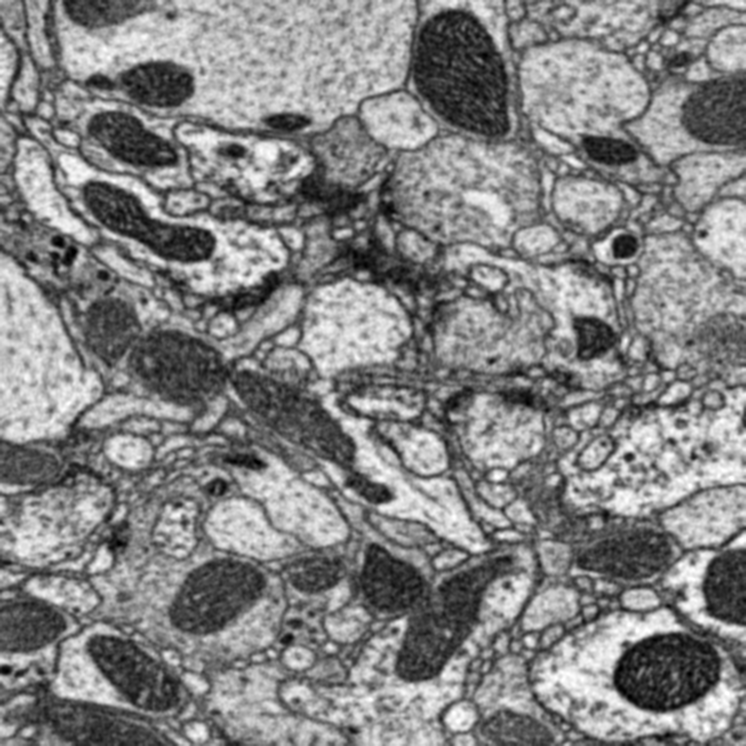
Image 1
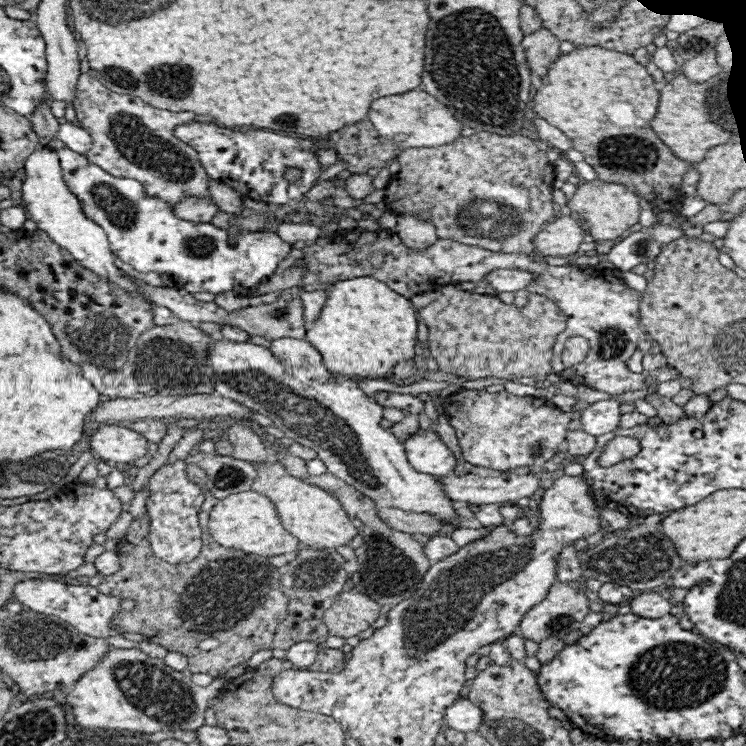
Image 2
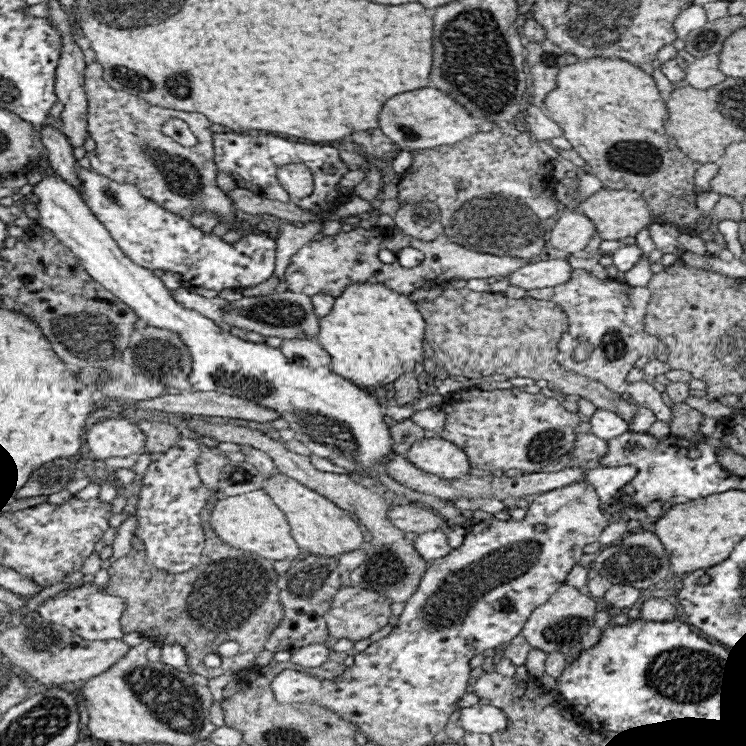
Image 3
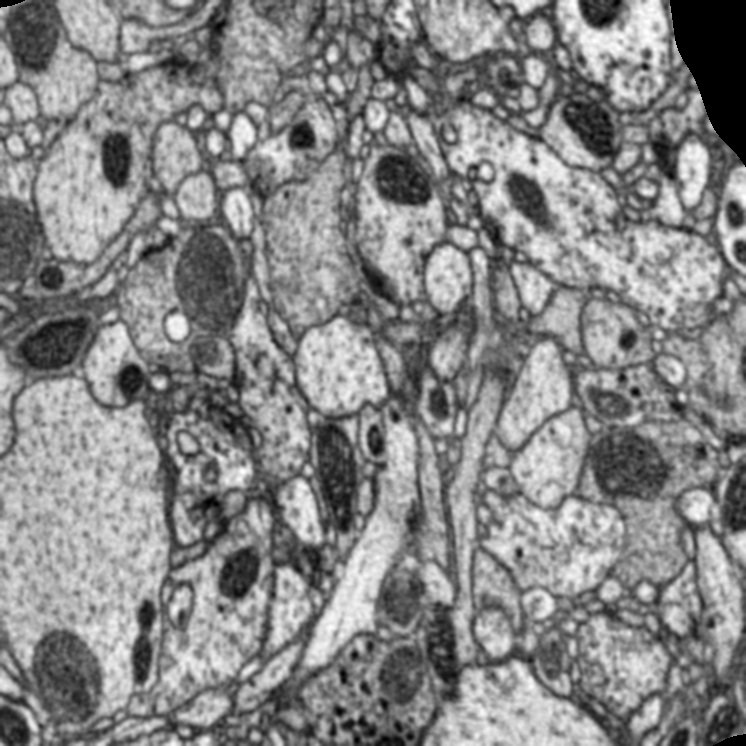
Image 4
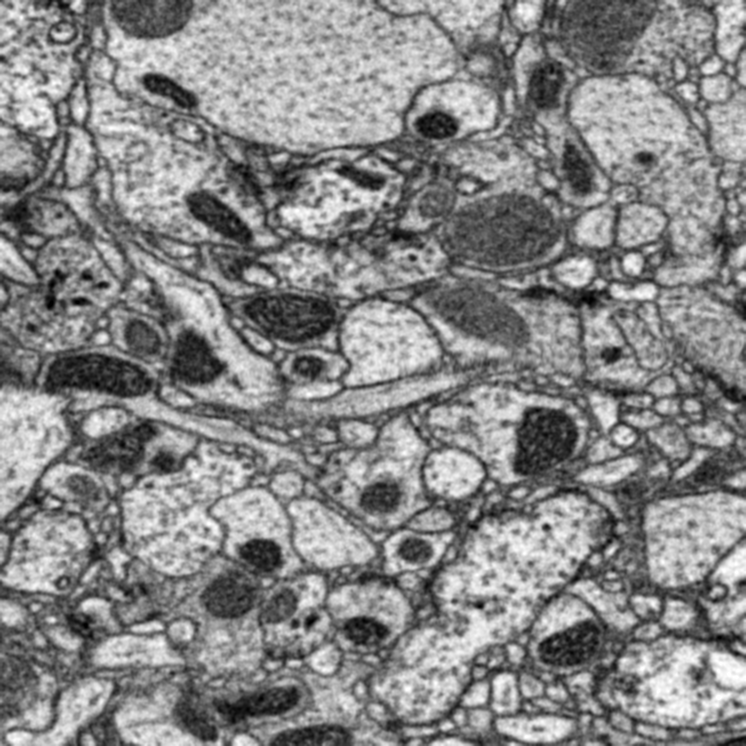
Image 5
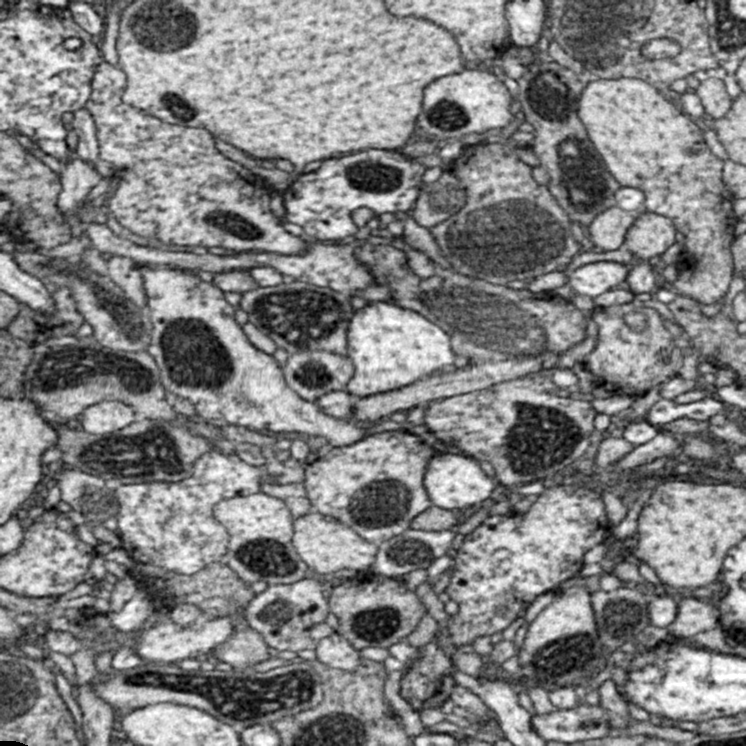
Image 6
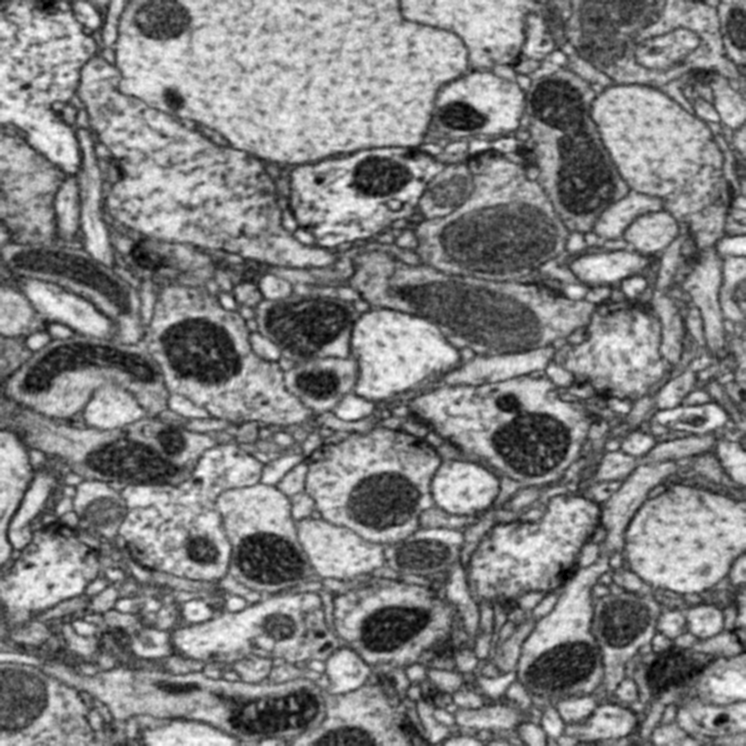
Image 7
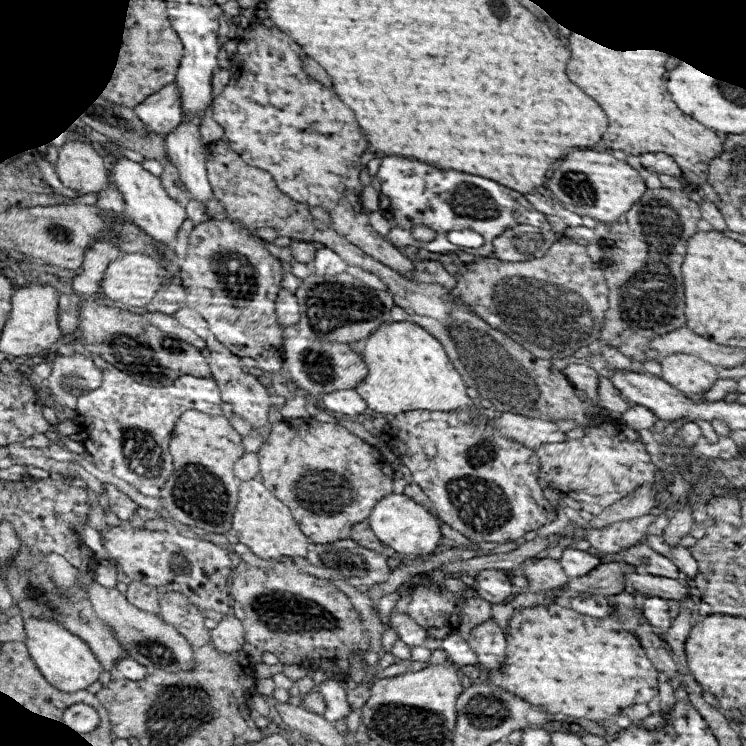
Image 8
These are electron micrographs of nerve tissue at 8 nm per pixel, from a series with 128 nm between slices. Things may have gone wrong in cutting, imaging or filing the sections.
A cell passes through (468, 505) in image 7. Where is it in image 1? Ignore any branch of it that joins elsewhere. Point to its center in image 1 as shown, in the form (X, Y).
(423, 452)

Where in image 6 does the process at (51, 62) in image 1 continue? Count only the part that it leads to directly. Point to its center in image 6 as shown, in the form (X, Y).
(78, 179)

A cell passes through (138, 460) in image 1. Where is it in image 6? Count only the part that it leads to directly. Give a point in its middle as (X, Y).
(107, 416)

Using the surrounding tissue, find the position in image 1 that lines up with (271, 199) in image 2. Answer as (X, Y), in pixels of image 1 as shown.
(271, 203)

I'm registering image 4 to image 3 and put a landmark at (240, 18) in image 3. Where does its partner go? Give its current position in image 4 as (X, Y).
(58, 576)

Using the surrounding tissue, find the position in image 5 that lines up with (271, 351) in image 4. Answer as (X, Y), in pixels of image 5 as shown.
(411, 275)

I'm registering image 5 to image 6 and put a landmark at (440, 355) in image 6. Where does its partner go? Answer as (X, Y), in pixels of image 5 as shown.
(436, 351)

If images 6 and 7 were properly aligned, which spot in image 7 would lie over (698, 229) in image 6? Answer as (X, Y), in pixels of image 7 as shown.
(695, 222)

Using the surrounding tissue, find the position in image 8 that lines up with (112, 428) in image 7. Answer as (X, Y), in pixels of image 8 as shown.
(115, 305)

